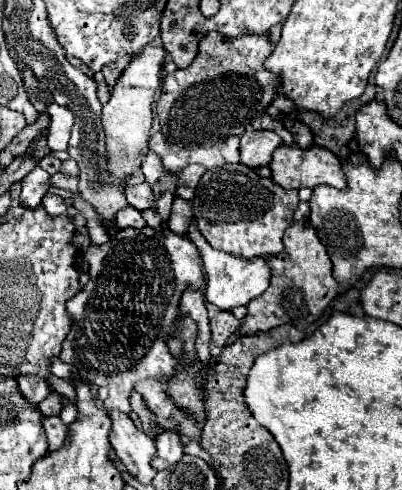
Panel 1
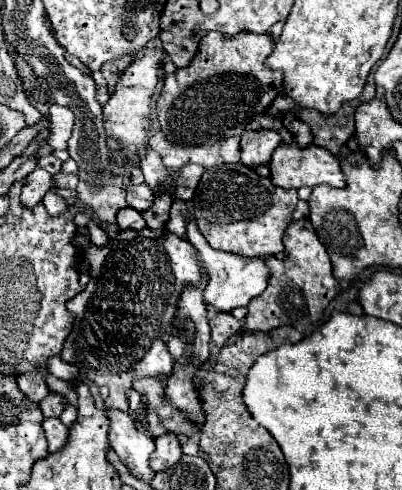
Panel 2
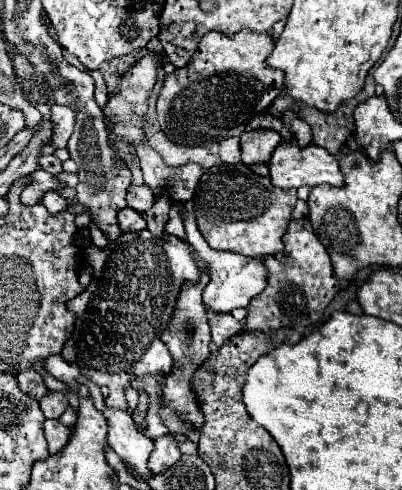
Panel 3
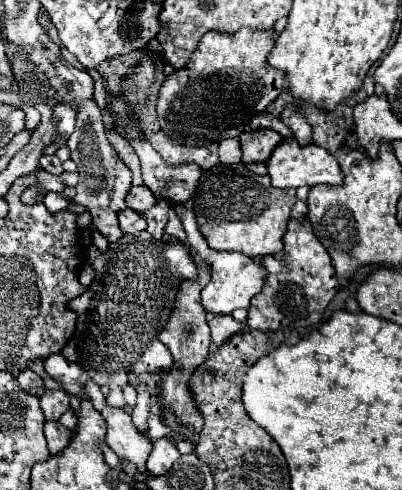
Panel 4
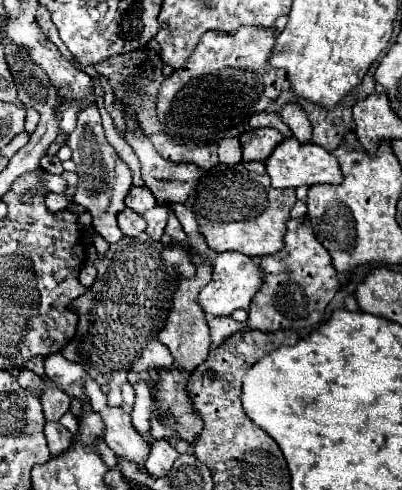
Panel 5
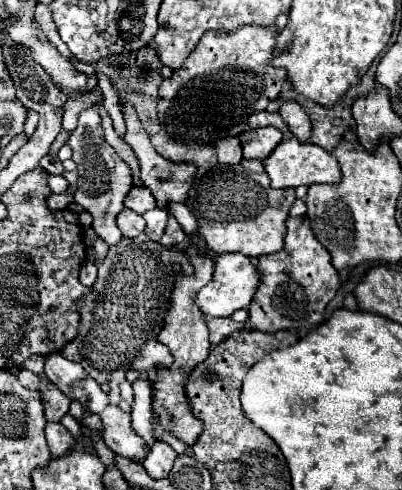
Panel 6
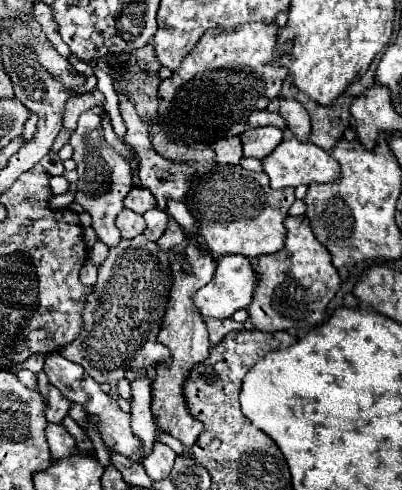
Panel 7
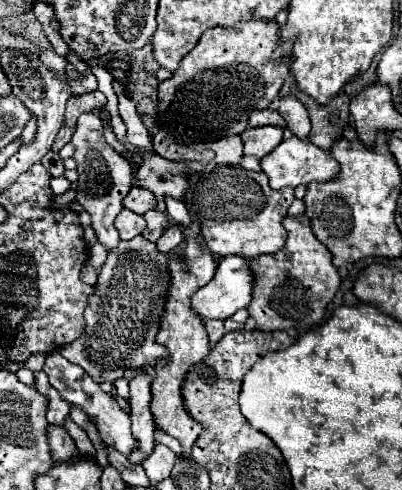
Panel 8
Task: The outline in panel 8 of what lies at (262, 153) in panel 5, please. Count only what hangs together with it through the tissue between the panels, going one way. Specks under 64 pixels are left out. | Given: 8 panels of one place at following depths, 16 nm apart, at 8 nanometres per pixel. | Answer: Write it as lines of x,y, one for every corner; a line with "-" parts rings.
276,126
248,128
242,132
244,154
264,158
264,154
272,152
282,142
282,136
284,136
284,128
276,128

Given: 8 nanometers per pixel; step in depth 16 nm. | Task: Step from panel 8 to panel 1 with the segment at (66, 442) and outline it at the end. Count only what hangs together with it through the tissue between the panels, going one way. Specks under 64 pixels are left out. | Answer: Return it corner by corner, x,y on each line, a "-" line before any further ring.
50,416
50,418
44,418
44,430
46,430
46,438
48,438
48,444
50,444
50,450
58,450
64,440
66,440
66,434
68,434
68,428
62,424
62,420
58,416

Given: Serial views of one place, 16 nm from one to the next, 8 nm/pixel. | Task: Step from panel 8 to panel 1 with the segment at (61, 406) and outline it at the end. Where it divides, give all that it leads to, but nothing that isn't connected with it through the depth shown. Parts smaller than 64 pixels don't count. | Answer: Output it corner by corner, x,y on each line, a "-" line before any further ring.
50,392
40,404
38,408
42,410
44,416
60,416
62,412
62,396
58,396
56,392

